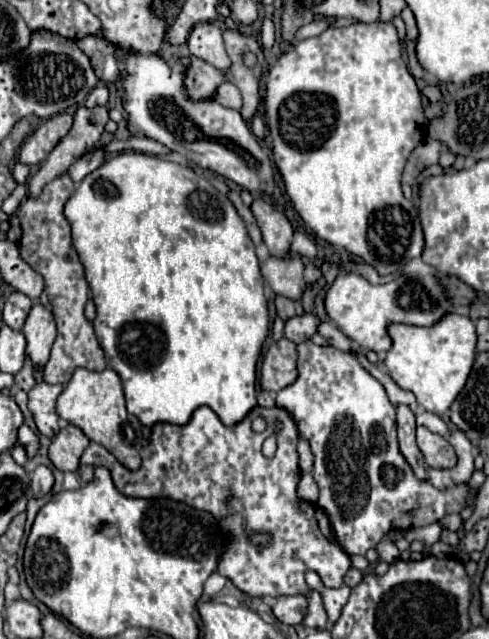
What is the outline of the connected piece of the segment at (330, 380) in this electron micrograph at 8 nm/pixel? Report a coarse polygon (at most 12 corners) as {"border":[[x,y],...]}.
{"border":[[298,344],[276,394],[314,454],[336,542],[364,556],[460,512],[418,482],[360,362]]}

